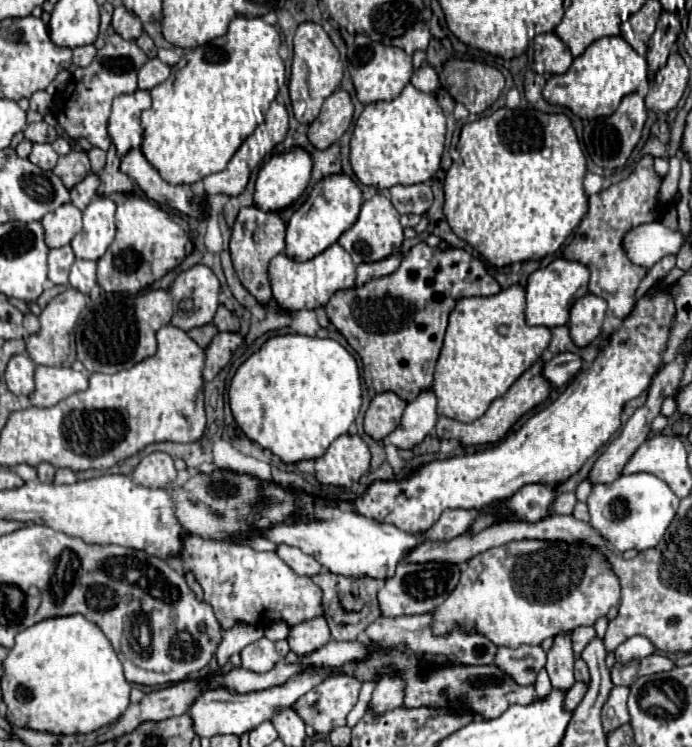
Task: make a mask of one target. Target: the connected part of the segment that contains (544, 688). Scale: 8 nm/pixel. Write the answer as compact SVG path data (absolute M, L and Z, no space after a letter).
M544 668L538 672L538 678L536 678L534 686L536 686L536 696L538 698L546 698L546 694L550 694L552 686L550 686L550 678L548 678L548 674L546 674Z

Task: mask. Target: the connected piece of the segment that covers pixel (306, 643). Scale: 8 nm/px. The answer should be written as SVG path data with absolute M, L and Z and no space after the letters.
M324 616L306 620L306 622L290 628L288 644L290 644L292 652L296 652L300 658L322 648L326 642L330 642L330 628L328 628L328 622Z

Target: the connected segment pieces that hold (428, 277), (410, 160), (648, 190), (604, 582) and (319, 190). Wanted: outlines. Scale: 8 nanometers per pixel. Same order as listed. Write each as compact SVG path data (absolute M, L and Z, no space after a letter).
M420 242L402 258L394 274L374 278L360 288L338 290L326 304L326 314L362 358L366 386L376 394L394 392L412 402L422 390L432 388L434 366L454 304L466 296L498 292L500 284L466 250L450 246L440 250Z
M408 84L398 98L364 106L360 118L356 120L350 142L350 162L354 174L362 184L378 190L386 190L396 184L410 186L428 182L440 168L444 134L446 118L436 102L436 96L420 92Z
M650 154L642 156L636 164L634 172L610 188L590 196L590 210L582 218L580 226L576 228L576 234L572 242L564 248L564 252L570 252L570 260L582 262L590 268L590 292L604 298L608 302L608 314L616 318L626 318L632 312L634 306L634 294L646 276L646 268L630 262L626 256L626 250L622 246L622 240L626 232L640 224L662 220L664 208L658 204L658 190L662 184L662 176L656 174L654 166L650 164Z
M520 540L476 554L462 568L462 576L454 592L434 610L434 634L446 634L456 624L476 628L496 646L518 648L520 644L542 644L560 632L572 632L578 626L594 626L620 600L620 582L600 552L588 546L544 540Z
M332 174L322 178L306 198L306 202L294 212L286 230L286 256L304 262L318 254L322 254L328 246L332 246L356 220L362 206L362 190L358 184L346 174Z

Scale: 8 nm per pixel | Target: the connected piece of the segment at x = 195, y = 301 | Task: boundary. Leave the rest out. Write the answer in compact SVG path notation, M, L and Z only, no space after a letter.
M198 264L176 276L170 294L174 300L172 324L188 332L214 318L220 304L220 282L208 266Z

